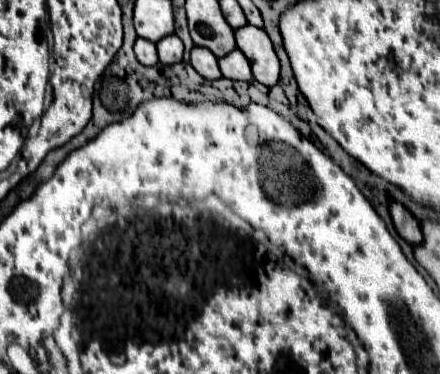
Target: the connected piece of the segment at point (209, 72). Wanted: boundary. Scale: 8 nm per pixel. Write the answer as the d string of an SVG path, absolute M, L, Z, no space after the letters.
M194 46L192 48L192 60L190 60L190 64L206 80L216 80L216 78L222 76L220 68L218 68L218 58L210 50L206 50L202 46Z

